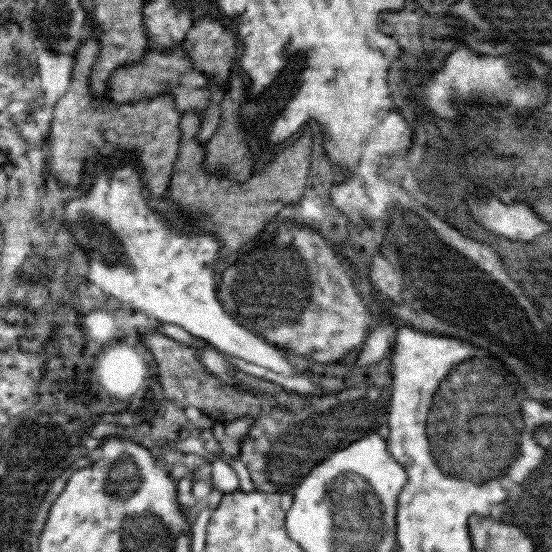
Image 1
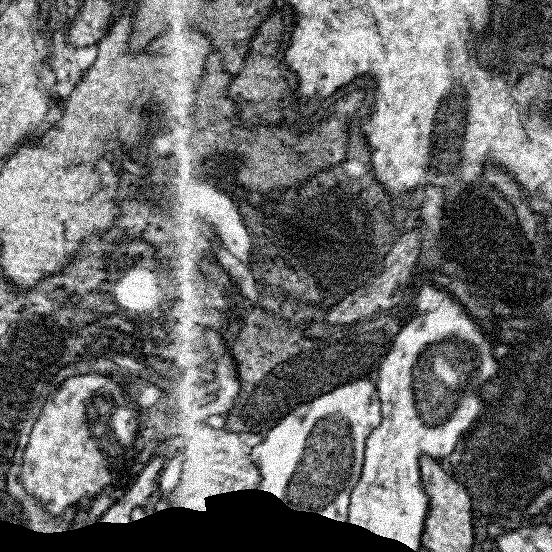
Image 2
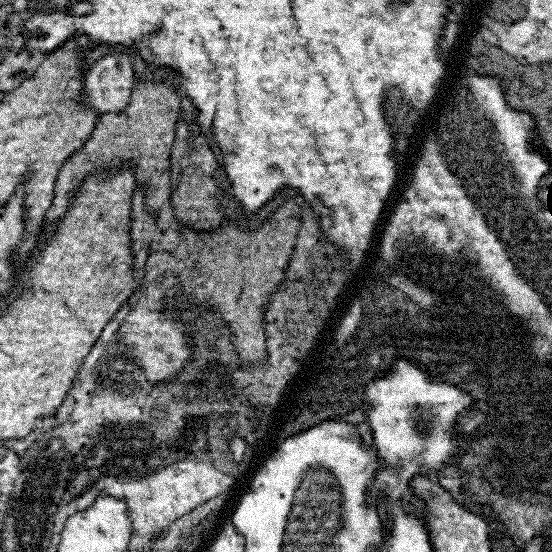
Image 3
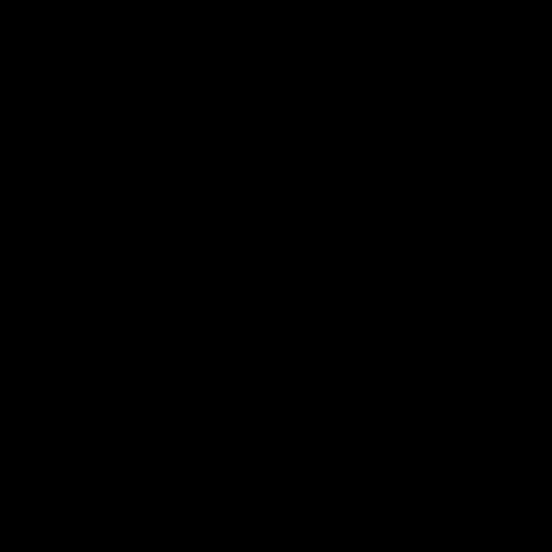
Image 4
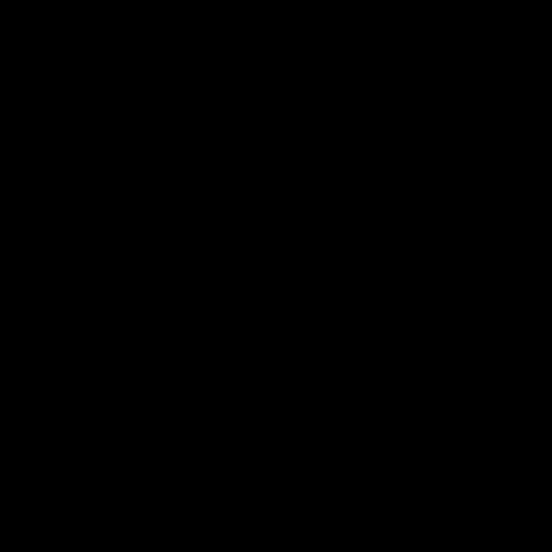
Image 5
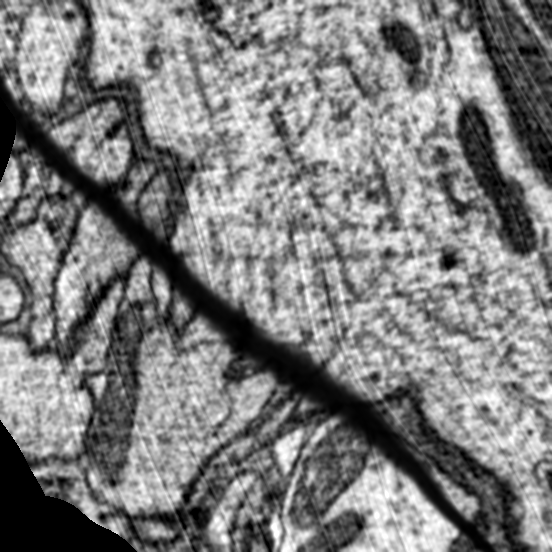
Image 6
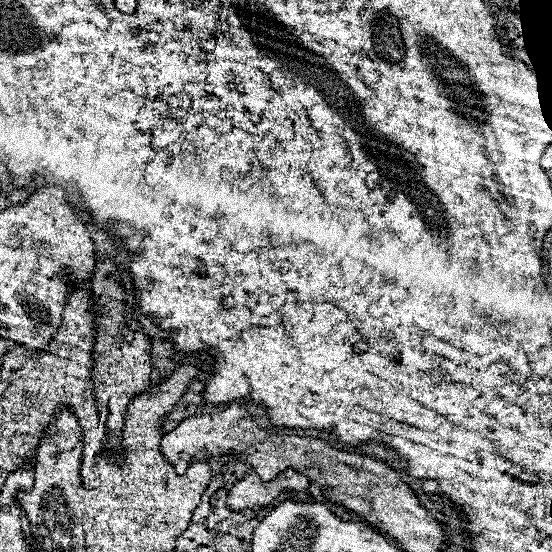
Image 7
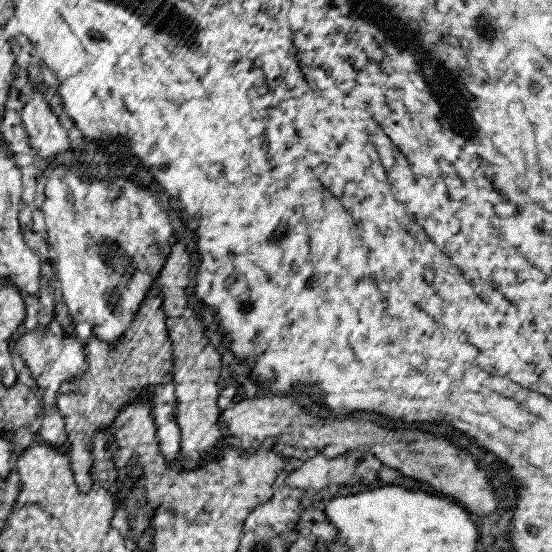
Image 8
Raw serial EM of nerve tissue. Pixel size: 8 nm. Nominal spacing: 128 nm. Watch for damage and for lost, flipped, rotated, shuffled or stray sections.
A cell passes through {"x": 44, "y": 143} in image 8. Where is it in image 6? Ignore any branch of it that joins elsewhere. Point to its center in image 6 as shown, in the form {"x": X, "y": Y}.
{"x": 52, "y": 38}

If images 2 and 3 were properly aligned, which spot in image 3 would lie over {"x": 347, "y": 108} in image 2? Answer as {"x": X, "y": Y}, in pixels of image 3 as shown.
{"x": 294, "y": 167}

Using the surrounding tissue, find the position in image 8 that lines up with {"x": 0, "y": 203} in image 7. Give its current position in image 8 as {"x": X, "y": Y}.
{"x": 70, "y": 138}

